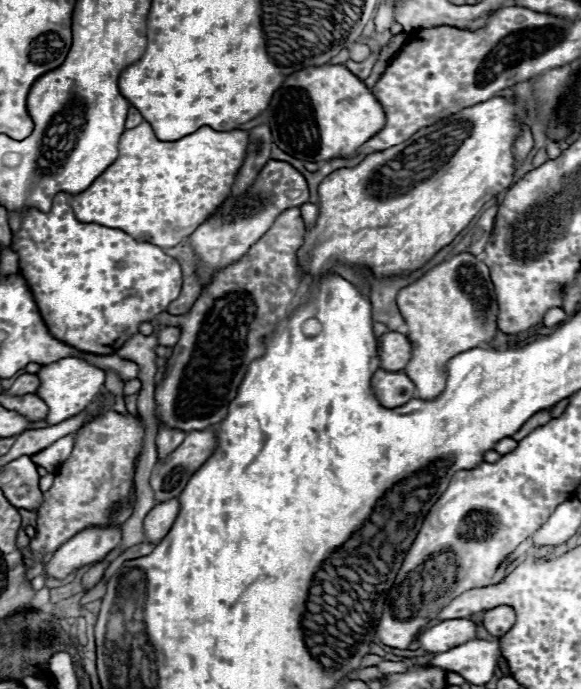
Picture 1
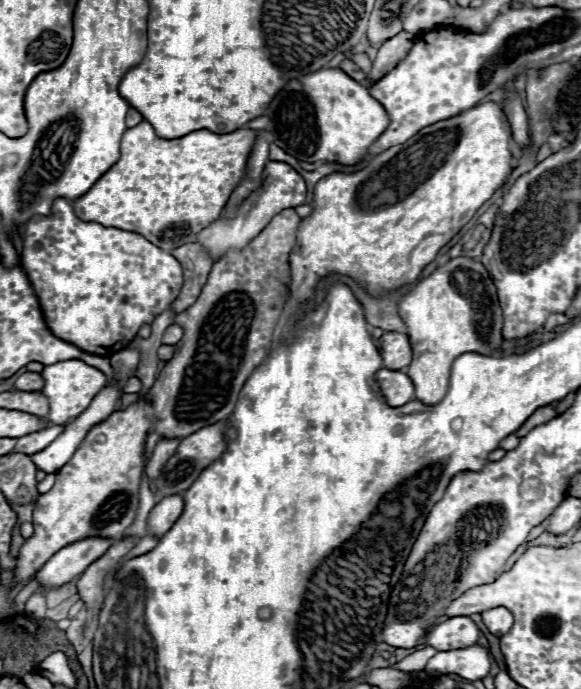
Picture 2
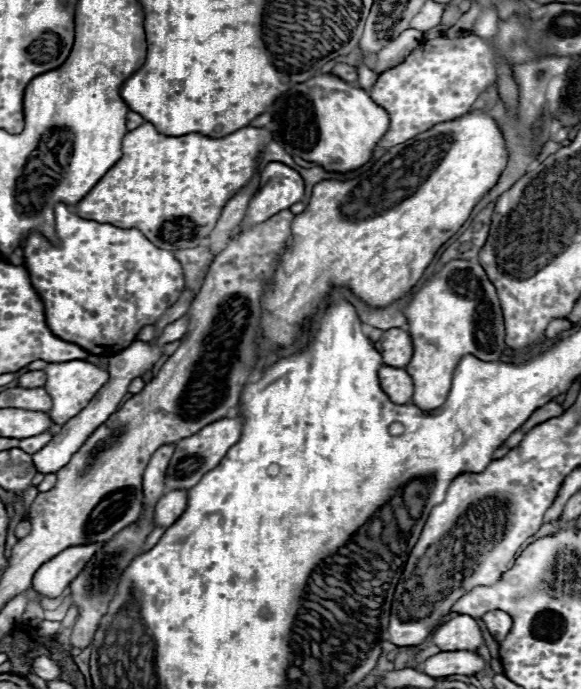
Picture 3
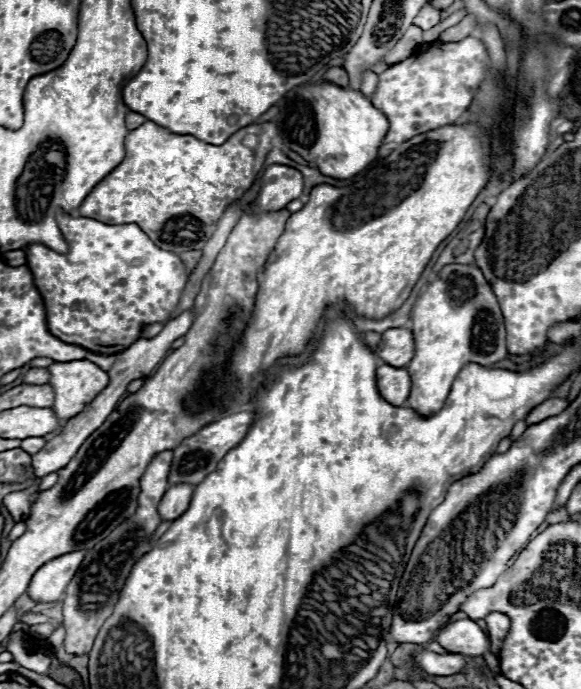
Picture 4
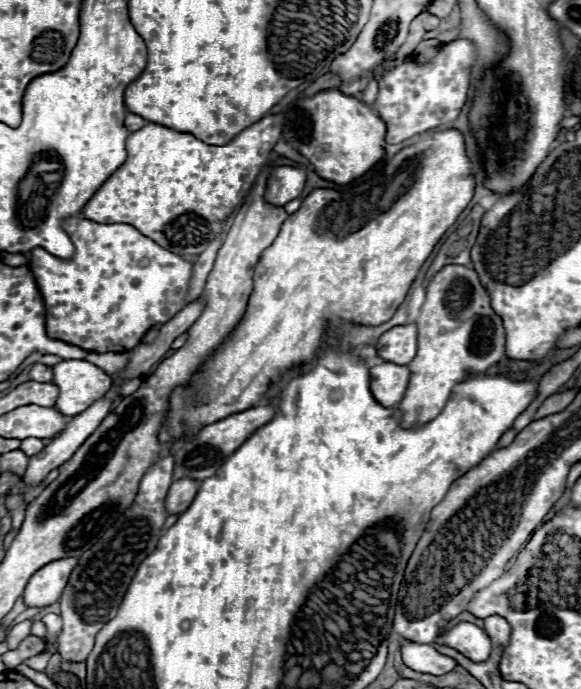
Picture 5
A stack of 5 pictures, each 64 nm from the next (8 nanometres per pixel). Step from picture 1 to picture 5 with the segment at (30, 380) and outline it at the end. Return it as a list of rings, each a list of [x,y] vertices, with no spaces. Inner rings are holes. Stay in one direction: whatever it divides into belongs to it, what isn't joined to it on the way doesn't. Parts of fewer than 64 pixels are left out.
[[[34,364],[30,370],[30,380],[36,382],[50,382],[52,380],[52,366],[44,366],[44,364]]]

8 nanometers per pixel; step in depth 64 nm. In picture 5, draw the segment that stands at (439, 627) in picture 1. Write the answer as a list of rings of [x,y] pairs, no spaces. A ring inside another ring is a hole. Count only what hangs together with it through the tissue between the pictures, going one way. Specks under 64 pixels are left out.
[[[470,622],[456,624],[448,632],[444,632],[442,640],[446,646],[462,652],[472,662],[486,662],[492,650],[488,634],[480,626]]]

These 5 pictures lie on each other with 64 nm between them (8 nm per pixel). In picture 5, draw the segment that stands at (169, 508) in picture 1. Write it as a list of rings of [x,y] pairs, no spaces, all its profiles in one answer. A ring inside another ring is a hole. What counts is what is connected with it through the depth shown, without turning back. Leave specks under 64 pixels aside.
[[[180,478],[172,482],[168,496],[166,496],[166,512],[168,514],[182,514],[190,502],[194,500],[194,494],[198,494],[198,486],[202,482],[194,478]]]

